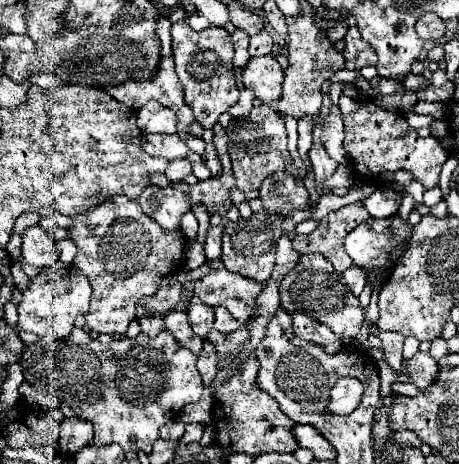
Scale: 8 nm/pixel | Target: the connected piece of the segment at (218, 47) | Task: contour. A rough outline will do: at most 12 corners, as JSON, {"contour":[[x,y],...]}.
{"contour":[[171,27],[185,103],[203,129],[239,101],[223,27]]}

